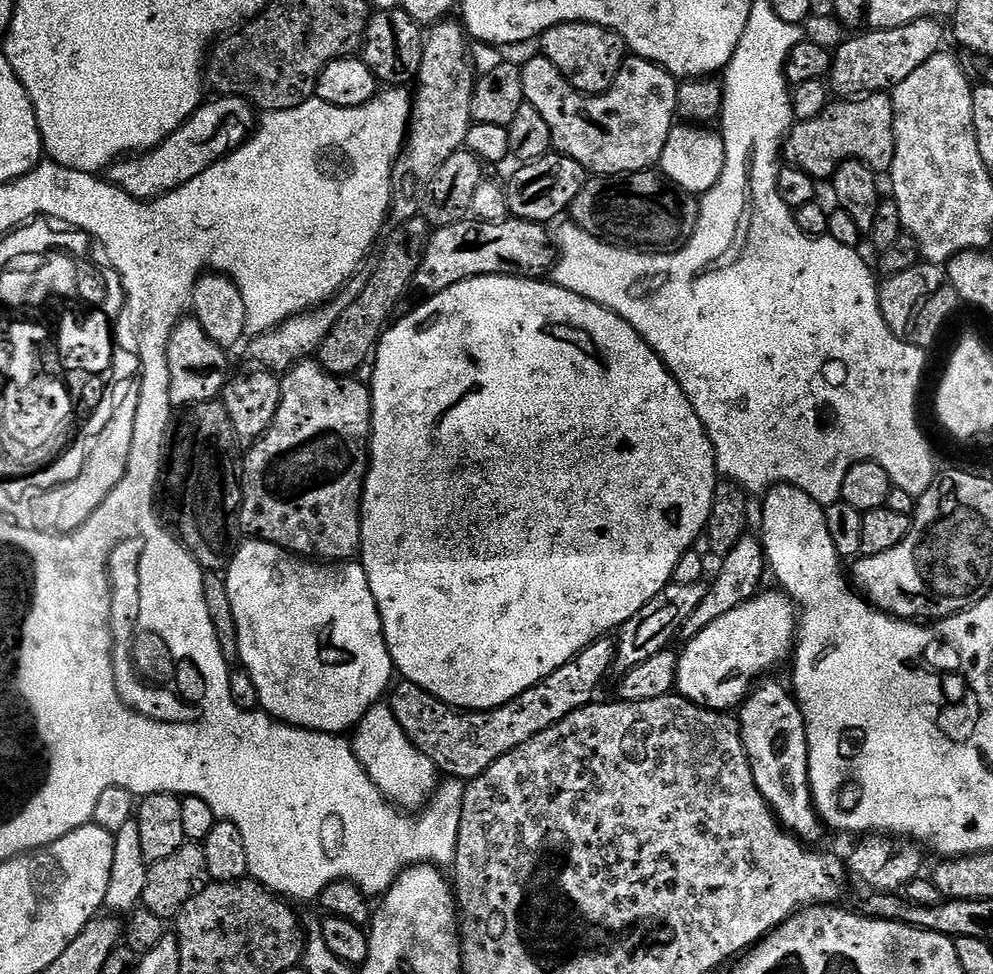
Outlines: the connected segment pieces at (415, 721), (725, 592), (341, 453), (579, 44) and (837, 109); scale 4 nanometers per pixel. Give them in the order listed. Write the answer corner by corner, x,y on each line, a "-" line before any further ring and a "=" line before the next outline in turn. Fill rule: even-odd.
608,638
598,639
581,650
570,662
566,662
566,666
558,666
554,674
542,678
542,682
530,686
530,690
518,694
518,698
492,708
488,712
469,712
451,708
448,704
443,704
438,698
431,696
426,690
407,682
400,682
400,685
397,683
391,689
390,707
398,726
402,726
406,738
410,738
412,745
422,750
422,754
426,754
430,762
434,762
437,770
443,775
445,772
448,776
457,776
461,782
467,782
478,778
490,766
494,766
494,762
498,762
502,754
510,754
514,746
522,746
522,742
534,738
534,734
542,734
542,730
554,726
554,722
562,722
566,714
574,714
574,710
593,703
597,699
596,691
599,690
600,683
607,678
608,671
613,671
615,659
615,643
=
745,534
733,548
727,549
723,556
724,561
721,562
712,585
709,583
704,589
702,602
691,612
690,618
682,622
679,634
681,641
694,639
698,634
702,634
702,630
706,630
706,626
710,626
710,622
722,618
722,614
730,614
730,610
742,606
749,598
761,591
763,584
760,583
764,580
764,572
766,576
766,557
764,541
759,535
=
307,358
283,373
280,381
282,398
278,402
278,414
266,430
261,440
255,441
252,448
242,456
242,483
238,488
238,528
250,540
265,540
286,549
301,558
311,558
316,562
348,562
360,550
360,513
364,506
364,480
368,476
370,441
372,439
372,393
369,385
352,376
331,376
315,359
=
566,22
550,26
550,30
538,38
539,44
539,55
554,62
568,85
586,96
597,96
608,90
626,59
624,39
614,30
590,22
=
887,91
872,92
857,100
828,103
818,118
796,120
786,137
786,160
801,168
817,182
831,181
836,168
847,160
862,162
877,174
891,173
896,139
894,138
894,106

